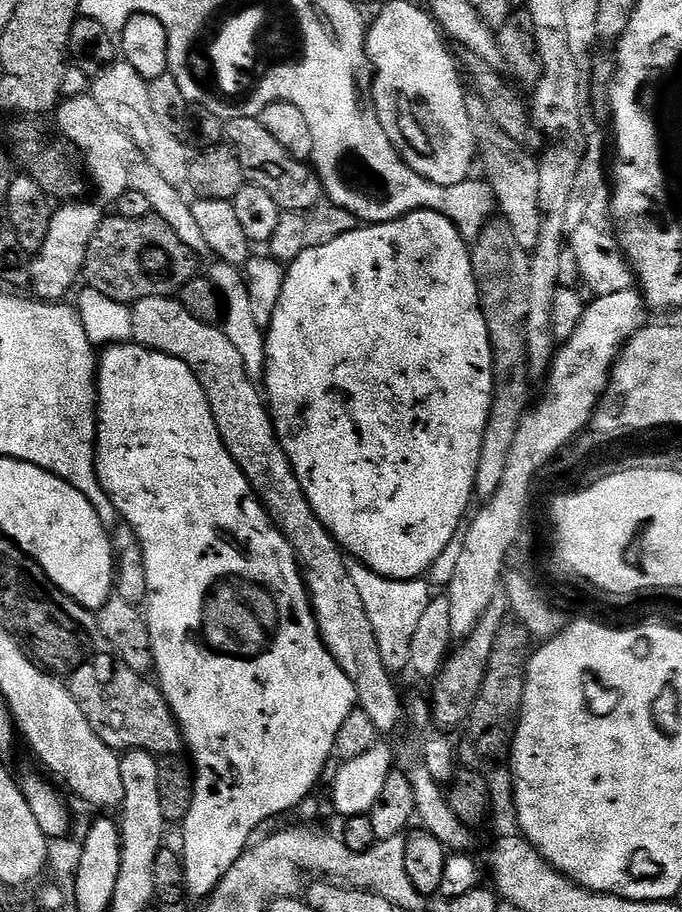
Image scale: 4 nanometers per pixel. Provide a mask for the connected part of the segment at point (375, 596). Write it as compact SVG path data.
M359 562L349 563L350 578L354 578L354 586L358 594L362 594L362 606L366 606L366 614L370 617L370 626L374 626L374 638L378 638L378 651L382 654L382 662L386 662L388 671L399 674L410 665L410 642L414 642L414 626L422 618L430 599L430 584L427 579L391 580L379 576L374 570Z

